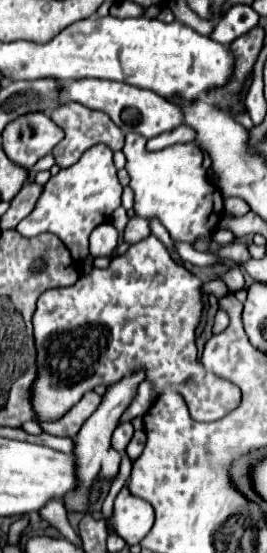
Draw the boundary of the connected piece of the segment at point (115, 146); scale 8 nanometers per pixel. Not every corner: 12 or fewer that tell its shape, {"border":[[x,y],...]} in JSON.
{"border":[[65,102],[51,120],[65,132],[53,148],[69,168],[95,144],[123,148],[123,132],[105,112]]}

